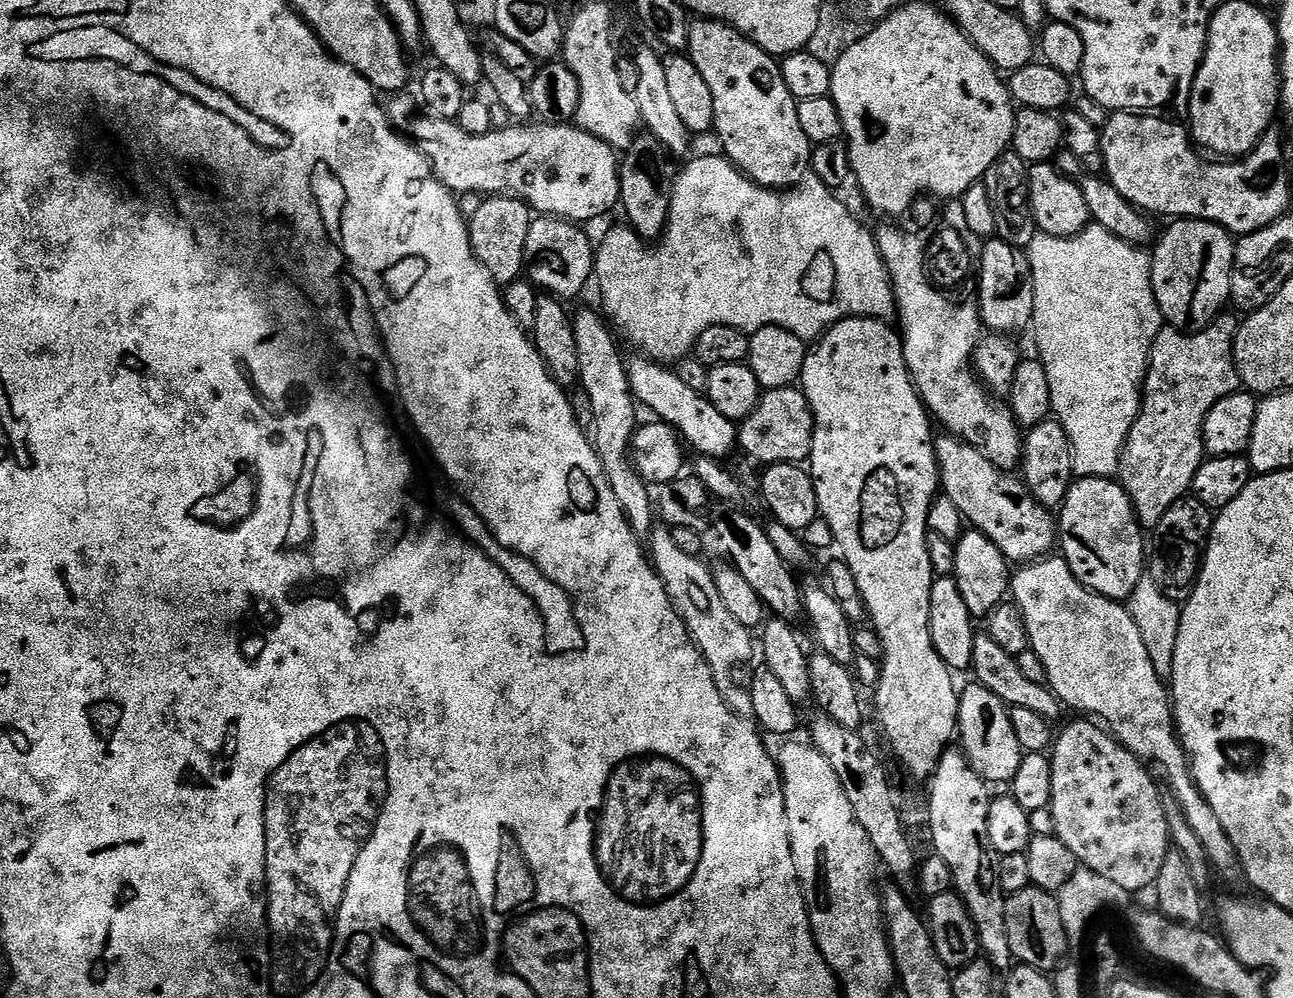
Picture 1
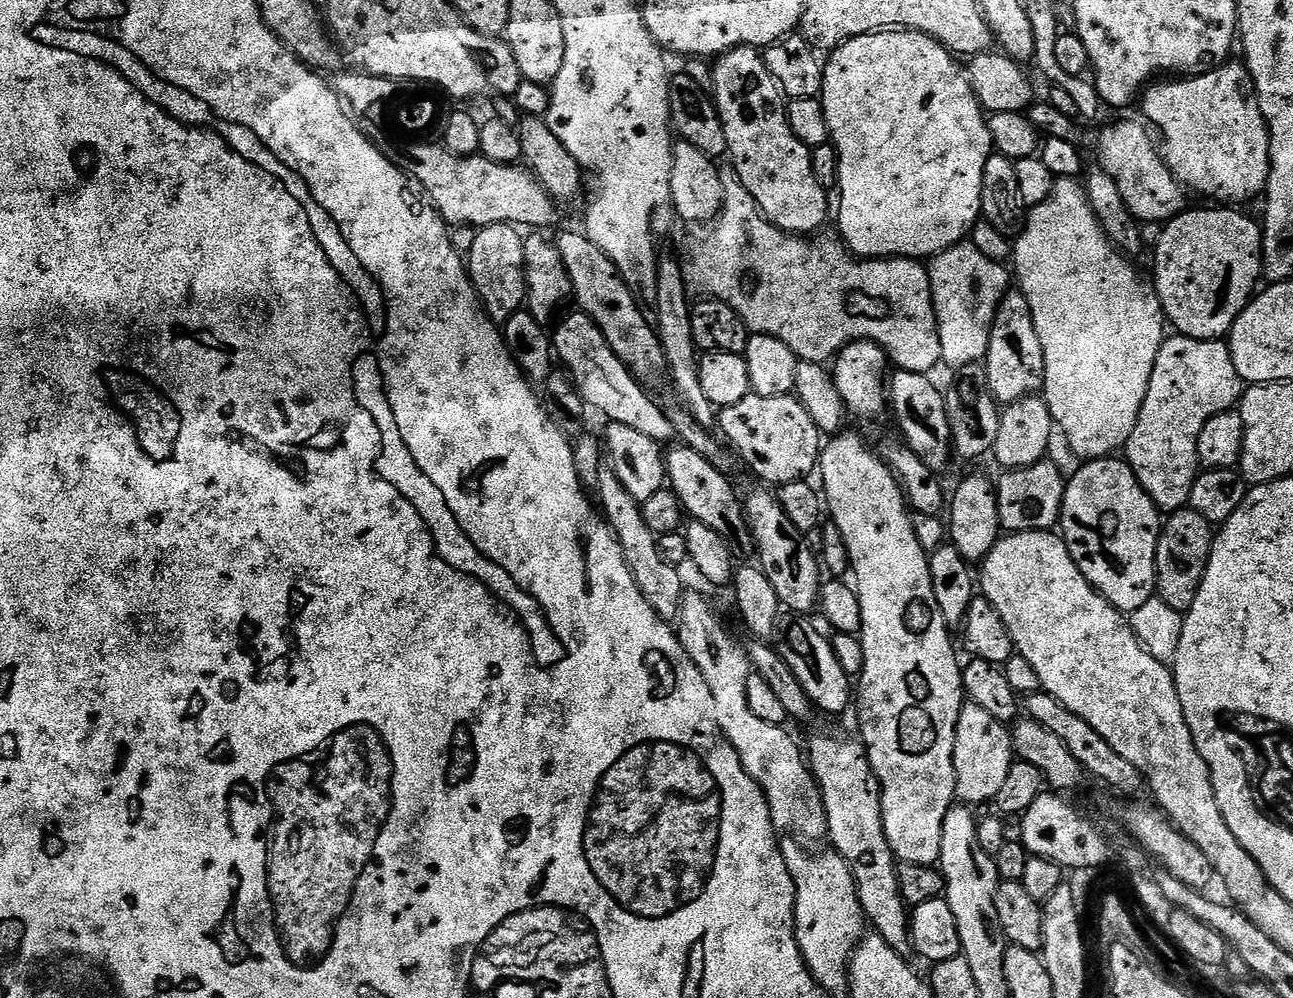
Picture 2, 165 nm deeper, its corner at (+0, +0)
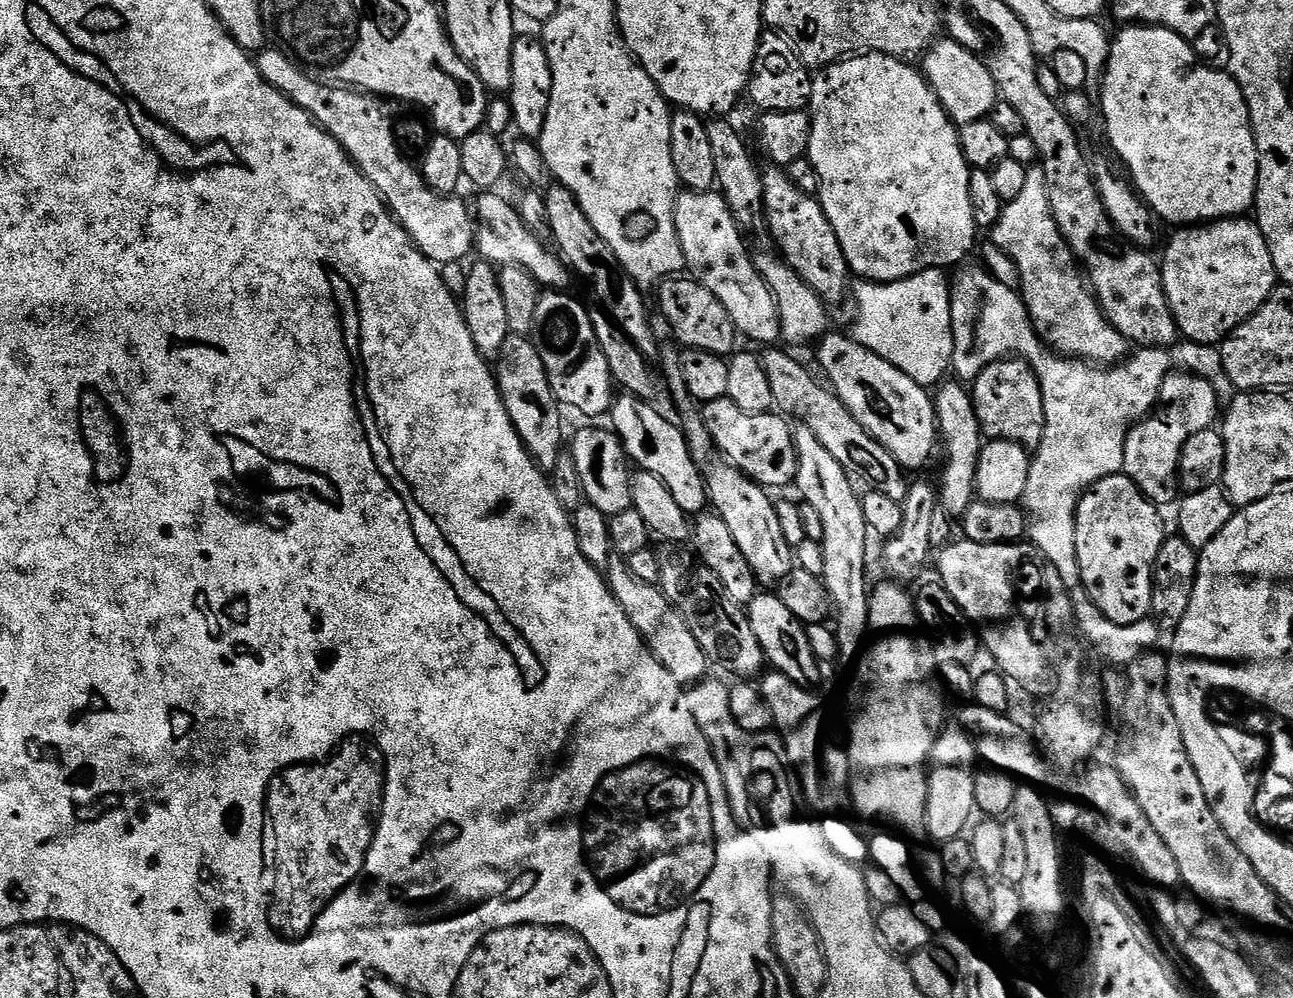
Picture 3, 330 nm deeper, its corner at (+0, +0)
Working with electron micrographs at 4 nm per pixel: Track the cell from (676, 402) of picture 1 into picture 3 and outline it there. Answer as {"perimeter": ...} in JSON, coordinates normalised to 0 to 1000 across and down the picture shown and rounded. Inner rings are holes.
{"perimeter":[[[381,190],[370,193],[367,204],[367,248],[372,253],[374,260],[381,267],[400,265],[404,267],[419,287],[427,291],[439,290],[441,270],[435,260],[422,241],[417,240],[410,229],[405,225],[400,205],[393,200],[389,200]],[[424,247],[424,248],[421,248]]]}

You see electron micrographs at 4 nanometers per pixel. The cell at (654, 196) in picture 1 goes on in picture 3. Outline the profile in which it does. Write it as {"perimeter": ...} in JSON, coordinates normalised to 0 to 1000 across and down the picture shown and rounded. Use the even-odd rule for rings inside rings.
{"perimeter":[[[517,349],[510,358],[510,365],[514,368],[514,377],[512,373],[512,381],[517,384],[517,393],[520,396],[520,401],[523,404],[523,409],[526,412],[524,416],[524,424],[529,437],[532,441],[532,446],[535,452],[535,457],[538,460],[539,465],[544,467],[544,482],[548,484],[548,504],[552,510],[553,516],[558,519],[558,523],[561,523],[561,527],[565,527],[565,535],[568,535],[568,543],[571,543],[571,551],[574,551],[574,555],[577,558],[577,563],[580,563],[580,571],[583,571],[585,582],[591,587],[597,587],[594,585],[602,586],[606,581],[612,575],[614,568],[614,549],[608,543],[608,535],[605,535],[605,526],[602,524],[602,515],[600,514],[600,506],[598,498],[592,490],[589,489],[585,482],[581,481],[575,474],[567,469],[565,465],[559,460],[553,459],[547,466],[546,463],[550,457],[552,457],[552,446],[549,439],[549,431],[546,431],[546,423],[544,422],[544,412],[540,408],[539,402],[536,401],[534,391],[531,391],[531,375],[527,375],[527,363],[526,362],[527,354],[522,353],[521,350]]]}

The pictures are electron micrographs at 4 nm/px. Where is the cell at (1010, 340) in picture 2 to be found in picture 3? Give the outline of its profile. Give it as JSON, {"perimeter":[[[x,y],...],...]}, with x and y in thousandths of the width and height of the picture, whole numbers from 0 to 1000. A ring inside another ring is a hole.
{"perimeter":[[[776,359],[764,365],[751,382],[750,392],[758,432],[769,441],[784,441],[800,451],[806,443],[809,419],[804,384],[794,361]]]}

